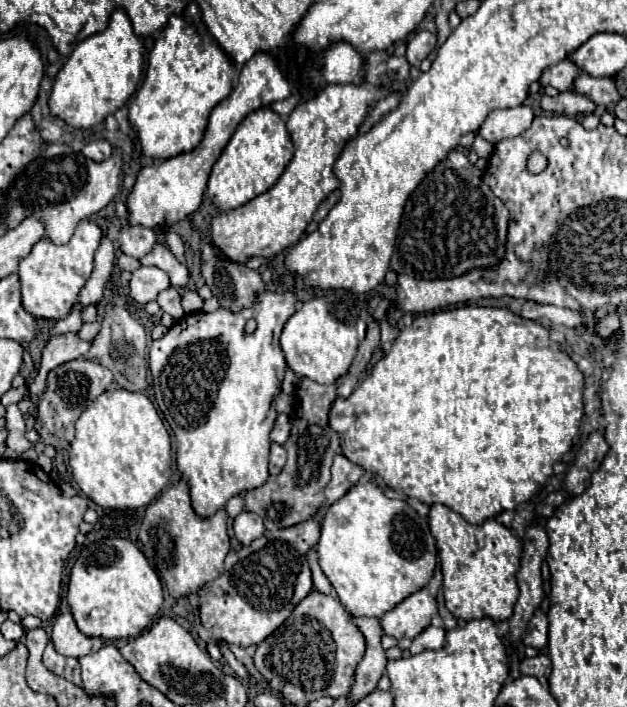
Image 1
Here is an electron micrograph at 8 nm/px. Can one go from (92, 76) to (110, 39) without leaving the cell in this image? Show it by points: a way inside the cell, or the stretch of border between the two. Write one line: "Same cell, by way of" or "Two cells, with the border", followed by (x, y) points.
Same cell, by way of (96, 68), (91, 42)

